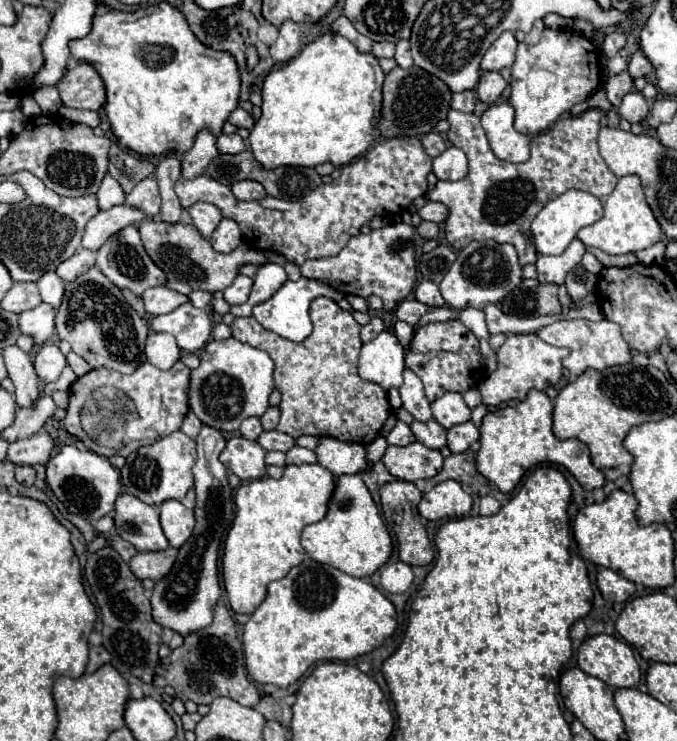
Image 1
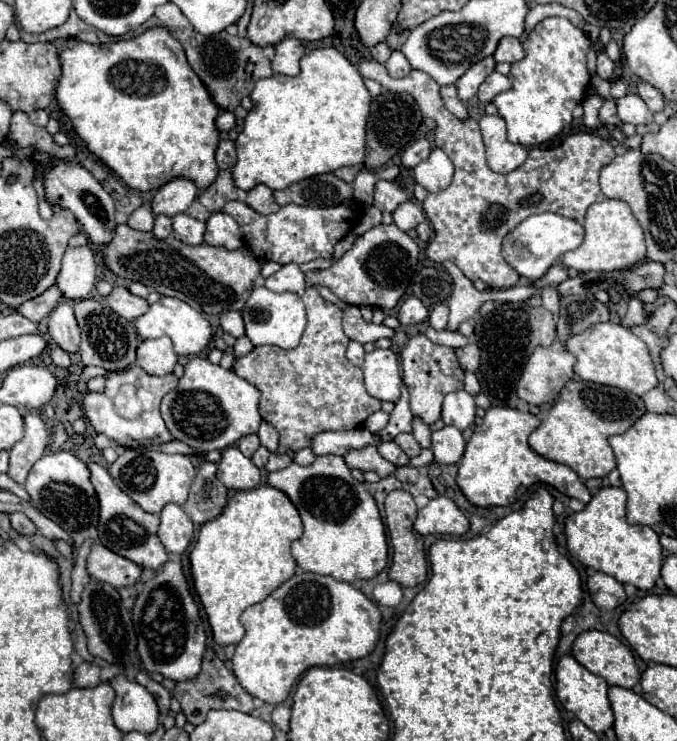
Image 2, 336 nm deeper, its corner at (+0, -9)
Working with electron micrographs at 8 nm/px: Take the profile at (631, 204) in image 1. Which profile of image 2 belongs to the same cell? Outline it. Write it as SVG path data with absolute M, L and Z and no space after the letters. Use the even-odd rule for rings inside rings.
M604 199L600 203L594 203L584 221L586 237L584 243L562 255L562 265L572 267L576 271L600 271L600 273L612 273L616 269L628 269L642 259L646 259L646 245L644 245L644 233L640 229L640 223L636 221L632 209L628 209L626 201L616 199Z

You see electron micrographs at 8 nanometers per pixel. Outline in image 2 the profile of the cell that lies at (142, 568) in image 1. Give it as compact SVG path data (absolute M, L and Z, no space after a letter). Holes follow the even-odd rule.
M100 543L92 545L86 567L94 579L102 583L110 583L114 587L132 587L140 581L140 575L142 575L140 565L112 553Z

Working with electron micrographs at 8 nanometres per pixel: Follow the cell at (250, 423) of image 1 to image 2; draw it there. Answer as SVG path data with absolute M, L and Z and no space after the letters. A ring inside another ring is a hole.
M246 435L246 437L242 437L242 439L238 441L238 449L240 449L246 457L252 457L258 447L260 447L258 435Z

